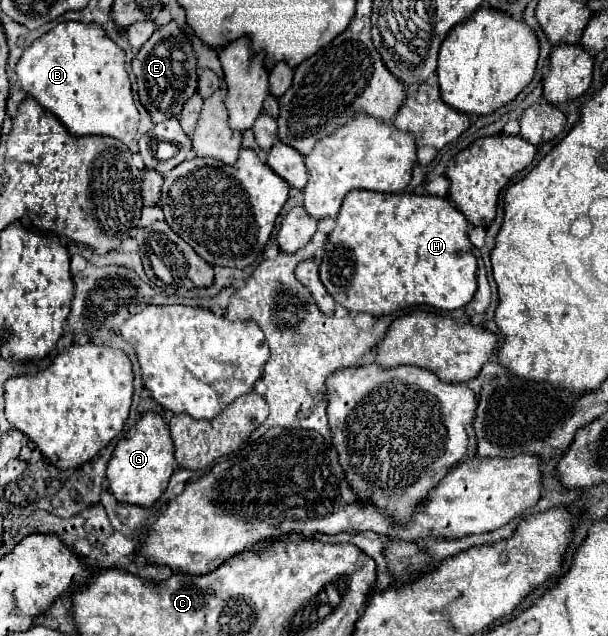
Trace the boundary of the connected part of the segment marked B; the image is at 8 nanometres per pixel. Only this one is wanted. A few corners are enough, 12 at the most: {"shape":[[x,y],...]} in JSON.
{"shape":[[60,22],[16,66],[74,136],[130,144],[140,114],[124,50]]}

